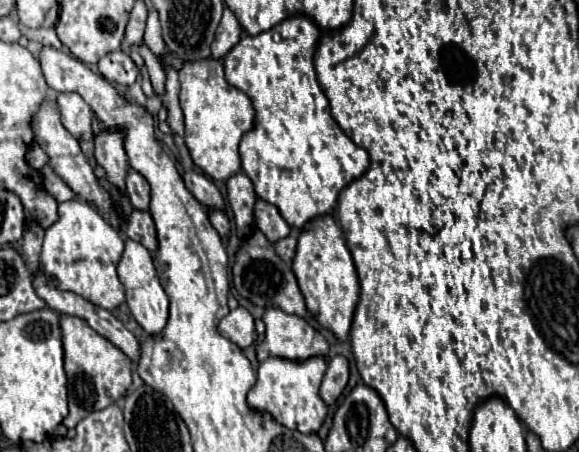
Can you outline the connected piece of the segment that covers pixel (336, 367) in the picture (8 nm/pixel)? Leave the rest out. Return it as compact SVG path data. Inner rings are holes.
M335 356L333 360L329 360L325 378L323 378L321 388L319 388L319 394L321 394L323 402L333 404L341 396L347 380L349 380L349 362L347 362L347 358L345 356Z

